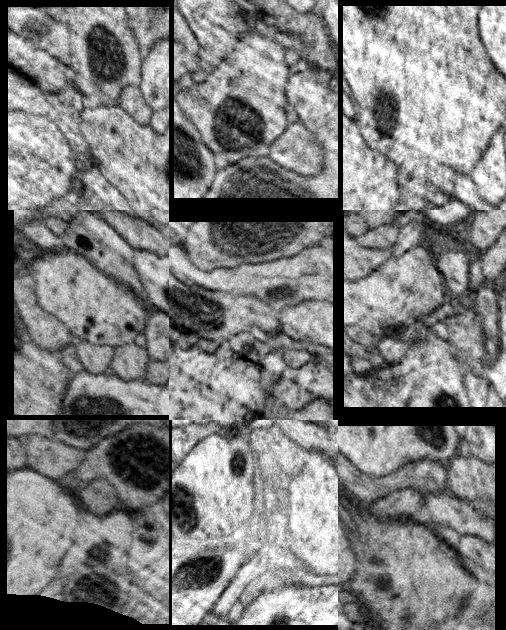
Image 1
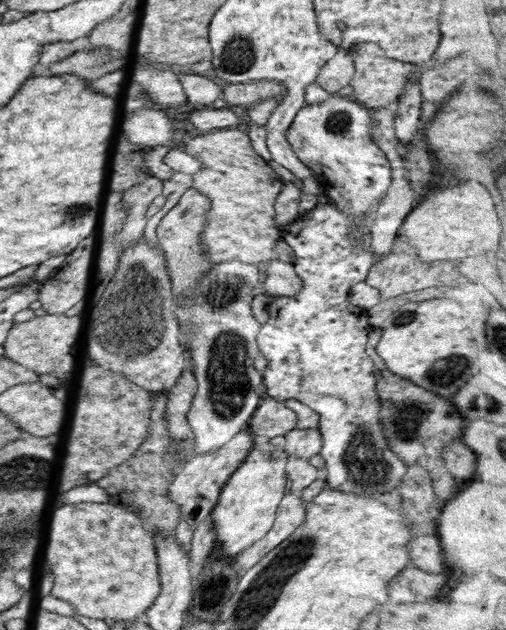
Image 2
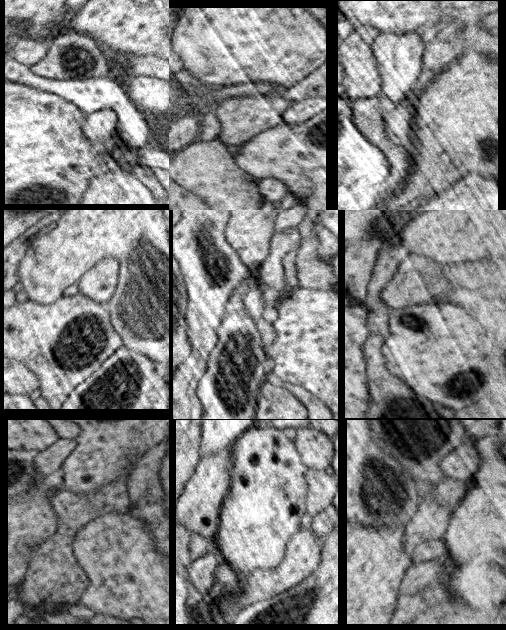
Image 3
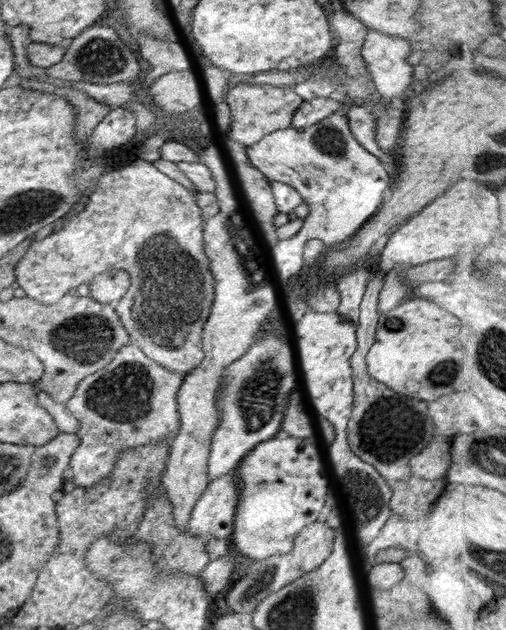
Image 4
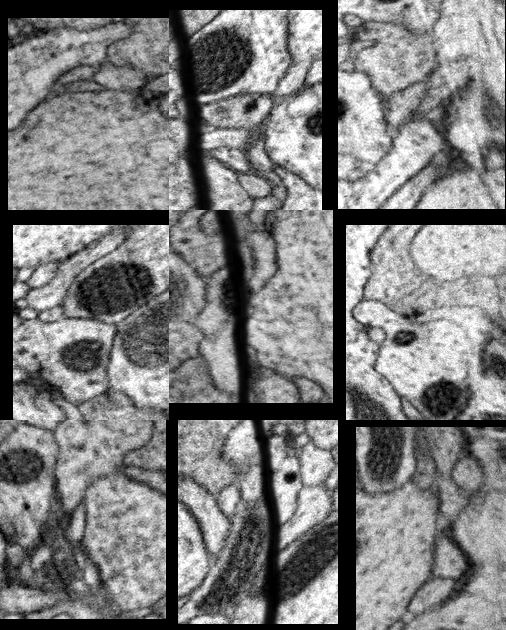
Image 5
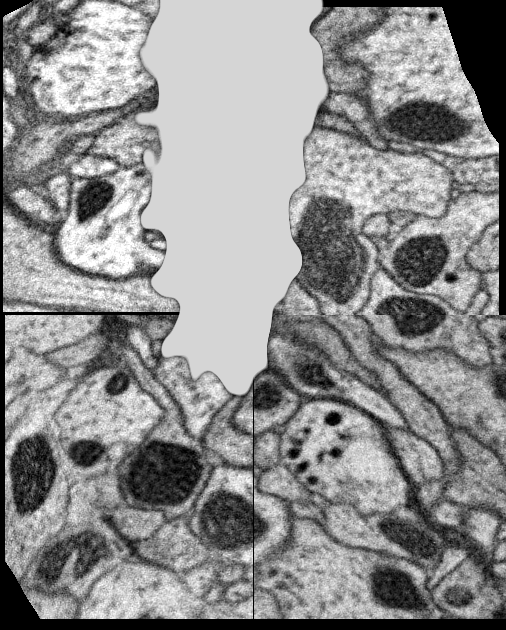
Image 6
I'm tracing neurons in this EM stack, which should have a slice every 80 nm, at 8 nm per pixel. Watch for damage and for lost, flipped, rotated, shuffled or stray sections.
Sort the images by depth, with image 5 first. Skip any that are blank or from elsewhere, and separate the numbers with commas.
5, 2, 1, 3, 4, 6

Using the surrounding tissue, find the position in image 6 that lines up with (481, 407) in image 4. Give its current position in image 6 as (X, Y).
(68, 501)

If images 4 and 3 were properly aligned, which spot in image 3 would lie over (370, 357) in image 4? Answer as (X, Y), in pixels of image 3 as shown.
(382, 349)

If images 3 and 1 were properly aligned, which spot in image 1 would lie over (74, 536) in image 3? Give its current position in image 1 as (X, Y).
(35, 111)

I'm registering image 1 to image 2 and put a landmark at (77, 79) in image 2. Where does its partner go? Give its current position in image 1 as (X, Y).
(505, 133)

